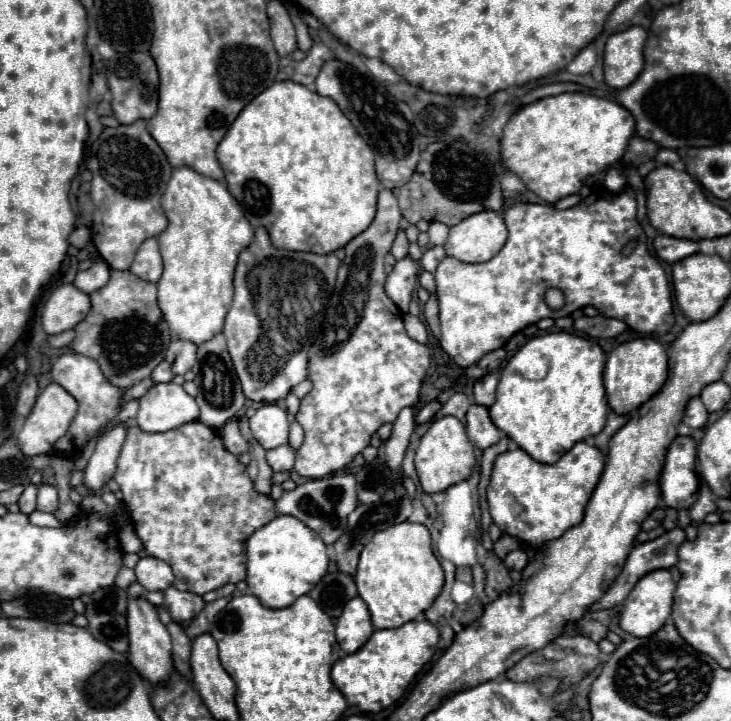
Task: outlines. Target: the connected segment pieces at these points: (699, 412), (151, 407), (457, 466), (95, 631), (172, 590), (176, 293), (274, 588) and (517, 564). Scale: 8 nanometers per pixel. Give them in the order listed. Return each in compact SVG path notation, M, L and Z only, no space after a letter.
M693 398L687 404L685 416L683 416L683 424L687 424L689 428L703 428L705 422L707 422L707 418L709 418L709 412L705 410L703 402L699 398Z
M165 382L153 384L139 398L135 422L143 432L167 432L197 418L199 408L195 398L189 396L183 386Z
M443 416L441 420L431 422L431 426L423 434L417 454L415 454L415 468L417 468L421 488L427 494L435 494L435 492L447 490L453 484L459 484L461 480L467 480L471 476L471 470L475 464L473 450L475 448L467 438L465 426L455 416Z
M117 586L97 590L87 604L89 632L117 652L127 652L127 594Z
M169 586L165 590L165 608L169 610L173 622L177 622L177 624L193 620L203 610L203 606L205 606L205 602L199 594L181 592L175 586Z
M183 166L175 168L161 196L161 208L169 220L167 230L159 234L159 250L163 256L163 276L157 282L157 304L169 330L179 338L193 344L205 344L215 334L223 330L225 314L229 312L233 300L233 272L237 266L239 252L247 248L253 240L253 226L243 216L241 206L229 194L225 182L217 182L209 176L197 174L195 170Z
M277 516L247 540L247 584L267 608L287 608L299 596L307 594L327 572L327 546L295 516Z
M513 550L505 556L503 562L511 570L523 570L523 566L527 564L527 554L525 554L525 550Z

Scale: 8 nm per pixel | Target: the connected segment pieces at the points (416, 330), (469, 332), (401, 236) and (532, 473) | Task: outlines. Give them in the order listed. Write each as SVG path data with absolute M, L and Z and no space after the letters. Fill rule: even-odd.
M405 314L405 330L407 330L407 334L413 340L417 340L417 342L421 342L422 344L429 344L427 327L417 316Z
M627 186L627 190L619 194L599 191L591 195L593 198L589 196L567 210L557 210L551 204L513 204L503 212L509 238L495 258L483 264L465 264L447 256L437 266L435 282L441 320L441 348L461 368L473 366L487 352L505 346L505 342L525 326L537 324L543 318L556 320L570 316L583 306L595 306L603 316L619 318L639 334L661 336L671 330L675 318L669 280L659 260L651 254L647 236L635 218L637 202L633 188ZM633 238L637 238L637 246L631 248L629 242ZM549 286L559 286L563 290L565 305L559 310L551 310L543 302L543 292Z
M399 230L397 232L397 238L393 242L393 248L391 248L391 254L401 260L401 256L407 256L407 248L409 248L409 240L405 236L405 230Z
M577 442L555 464L541 464L525 450L503 452L497 456L491 484L487 488L489 512L493 522L509 536L517 536L531 546L543 546L559 538L565 530L583 520L585 506L597 486L605 466L605 456L599 448Z

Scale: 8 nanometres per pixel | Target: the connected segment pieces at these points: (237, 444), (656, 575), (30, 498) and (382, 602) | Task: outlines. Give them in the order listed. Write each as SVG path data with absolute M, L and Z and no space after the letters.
M231 418L223 428L221 428L221 438L223 438L223 444L229 452L233 454L243 454L249 450L249 444L245 442L245 438L241 436L241 430L239 430L239 420L237 418Z
M657 570L657 572L649 572L645 574L633 588L633 592L627 596L623 612L621 612L621 620L619 626L629 632L631 636L637 638L645 638L651 636L653 632L657 632L671 616L671 604L673 604L673 592L675 592L675 582L669 574L669 570Z
M29 484L25 488L25 492L19 498L19 508L23 514L31 514L35 510L35 502L37 502L37 486Z
M401 522L401 524L389 526L377 532L373 540L367 543L361 551L355 584L357 584L359 596L363 598L363 602L367 604L371 612L371 620L375 628L399 628L401 624L415 620L419 614L423 614L433 604L433 600L439 596L443 588L443 568L431 550L429 530L423 524Z

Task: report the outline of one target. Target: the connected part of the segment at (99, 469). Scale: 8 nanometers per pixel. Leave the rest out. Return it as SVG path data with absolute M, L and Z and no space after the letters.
M115 424L99 438L83 478L83 484L87 486L89 492L99 492L107 484L107 480L113 478L117 470L117 458L127 438L127 430L129 430L127 424Z

